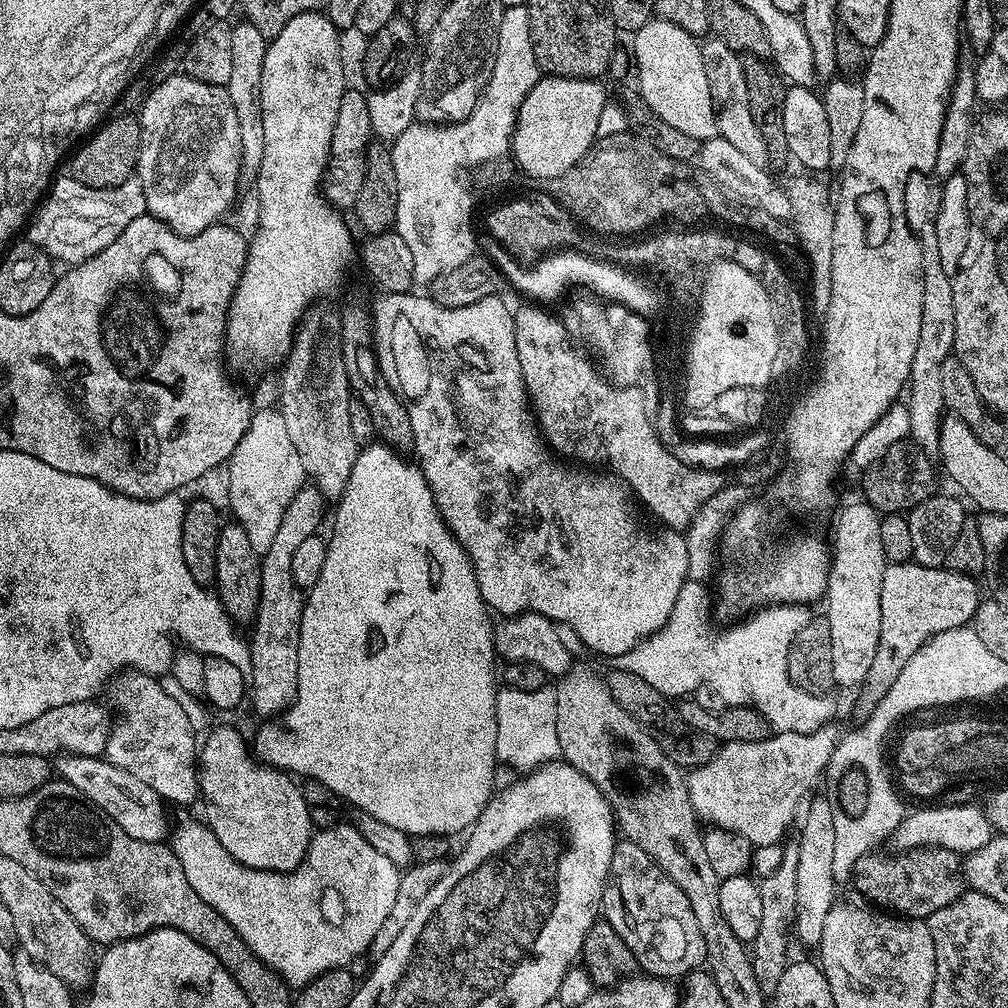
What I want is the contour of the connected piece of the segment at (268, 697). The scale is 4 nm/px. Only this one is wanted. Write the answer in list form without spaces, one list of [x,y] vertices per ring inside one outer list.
[[[316,487],[300,488],[286,508],[286,514],[282,516],[282,526],[278,526],[278,534],[274,534],[270,550],[263,552],[260,557],[260,601],[255,621],[250,628],[250,704],[252,700],[260,718],[279,717],[292,704],[298,690],[298,634],[302,626],[306,596],[294,582],[290,562],[293,561],[299,544],[321,531],[324,504],[326,498]]]

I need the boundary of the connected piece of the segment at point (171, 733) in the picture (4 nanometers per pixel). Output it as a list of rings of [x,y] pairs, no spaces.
[[[125,671],[111,681],[111,707],[115,720],[108,732],[103,755],[114,766],[130,770],[162,797],[165,802],[176,804],[197,803],[200,791],[198,779],[198,734],[190,726],[178,702],[162,690],[160,680],[145,672]]]

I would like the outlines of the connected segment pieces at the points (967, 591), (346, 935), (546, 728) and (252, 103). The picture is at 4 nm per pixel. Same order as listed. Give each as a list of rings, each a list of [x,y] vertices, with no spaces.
[[[915,562],[907,564],[885,563],[882,574],[880,599],[880,634],[870,674],[866,674],[859,689],[856,708],[868,716],[880,703],[888,700],[888,691],[894,686],[898,674],[914,654],[930,638],[946,630],[971,625],[982,599],[980,588],[973,577],[943,568],[927,568]]]
[[[184,816],[177,824],[175,821],[170,832],[170,847],[178,862],[182,862],[186,882],[194,886],[194,894],[198,894],[206,906],[218,910],[218,914],[234,926],[242,942],[258,954],[267,968],[282,977],[289,988],[305,988],[314,978],[330,970],[348,968],[352,959],[365,955],[371,949],[374,934],[382,930],[382,922],[386,922],[394,907],[401,869],[396,868],[390,858],[374,850],[374,846],[370,846],[370,842],[366,842],[351,823],[341,822],[331,828],[313,831],[302,862],[292,872],[267,872],[242,866],[242,862],[230,858],[230,854],[226,854],[226,846],[214,838],[207,823],[197,820]]]
[[[545,686],[538,690],[501,687],[496,694],[496,721],[496,758],[501,765],[509,764],[520,771],[517,773],[527,774],[552,760],[561,759],[555,687]]]
[[[240,22],[232,28],[233,69],[230,82],[226,85],[228,97],[234,106],[234,114],[238,114],[238,134],[242,134],[242,162],[240,163],[240,179],[245,185],[255,185],[256,175],[262,166],[262,150],[266,142],[266,134],[262,130],[262,62],[266,62],[266,50],[269,37],[258,31],[258,26]]]

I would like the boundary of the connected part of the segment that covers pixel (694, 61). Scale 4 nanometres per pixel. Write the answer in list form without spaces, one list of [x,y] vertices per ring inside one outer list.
[[[653,18],[633,33],[632,40],[638,72],[636,88],[645,104],[667,124],[699,142],[719,135],[716,107],[713,106],[709,79],[702,61],[702,46],[697,37],[674,23]]]

